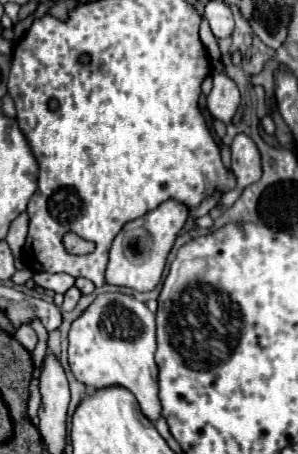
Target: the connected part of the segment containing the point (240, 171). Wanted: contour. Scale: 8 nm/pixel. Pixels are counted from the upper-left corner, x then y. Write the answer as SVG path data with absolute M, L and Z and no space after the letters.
M238 133L230 145L232 149L232 173L236 175L238 179L238 185L234 191L228 191L220 197L220 201L216 203L216 207L222 207L222 209L228 209L234 205L234 201L240 197L240 193L250 185L250 183L256 183L262 175L262 169L260 169L260 153L258 153L258 147L254 145L254 141L244 135L244 133Z

